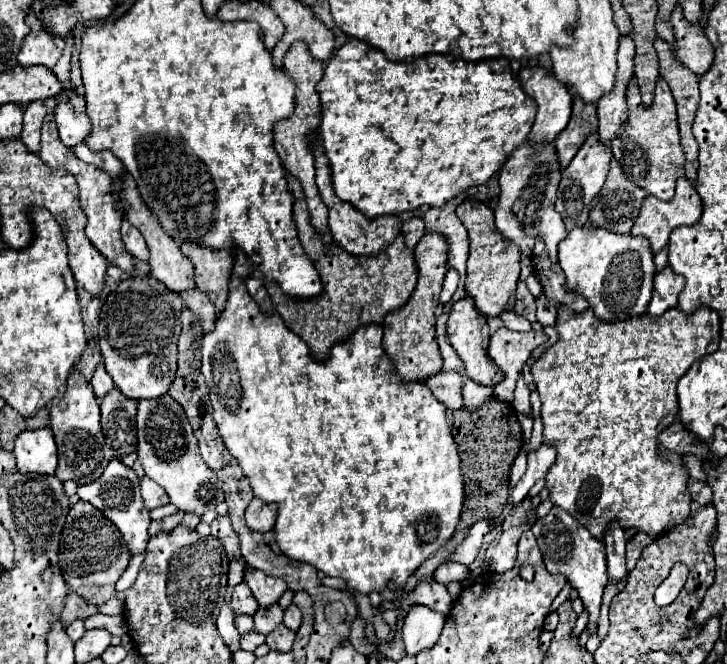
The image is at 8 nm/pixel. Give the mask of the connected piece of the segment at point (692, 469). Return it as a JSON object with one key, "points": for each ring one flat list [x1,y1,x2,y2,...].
{"points":[[684,455,682,461,684,461,684,467,688,469,688,475,690,475,692,479,700,479,700,481,706,479,706,475,702,473,702,465,700,465,700,461,698,461,696,457,692,457,692,455]]}

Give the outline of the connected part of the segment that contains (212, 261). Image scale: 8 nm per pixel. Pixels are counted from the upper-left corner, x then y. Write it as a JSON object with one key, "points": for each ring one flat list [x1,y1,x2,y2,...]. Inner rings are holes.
{"points":[[182,243,182,253,190,257,196,269,196,285,210,297,216,311,222,311,228,299,228,285,234,267,234,255,230,251,216,251,198,247,194,243]]}

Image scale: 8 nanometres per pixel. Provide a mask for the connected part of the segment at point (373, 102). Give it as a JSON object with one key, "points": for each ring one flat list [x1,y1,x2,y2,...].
{"points":[[360,39,348,41,348,45,340,47,330,63,326,65,324,77,318,83,320,99,322,99,322,123,320,123,320,139,324,153,330,161,332,169,332,185,340,199,350,201,360,213,364,213,368,219,380,217,380,215,398,215,404,211,414,211,420,205,428,207,440,207,446,205,452,197,458,193,486,183,498,169,502,169,504,161,512,155,512,151,524,143,528,138,528,131,536,117,536,103,522,91,518,79,512,75,510,63,506,59,486,59,486,61,462,61,454,59,450,55,424,55,418,59,408,61,388,61,386,55,378,49,372,49,368,43]]}

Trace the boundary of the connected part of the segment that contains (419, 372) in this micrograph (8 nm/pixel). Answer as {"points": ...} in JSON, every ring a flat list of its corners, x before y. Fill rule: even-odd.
{"points":[[430,233,418,241,414,249,414,257,418,265,416,289,400,311,388,313,382,321,384,351,394,363,396,373,404,381,424,381,442,369,442,357,440,357,436,333,434,333,434,321,436,321,434,311,440,305,438,299,440,299,444,275,446,275,446,255,448,255,448,245,442,235,438,237,438,233]]}

